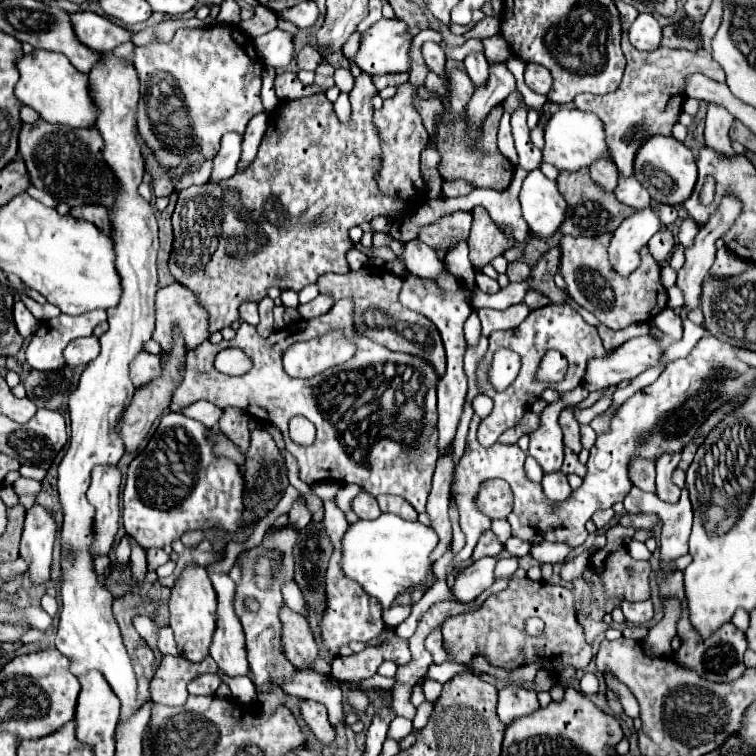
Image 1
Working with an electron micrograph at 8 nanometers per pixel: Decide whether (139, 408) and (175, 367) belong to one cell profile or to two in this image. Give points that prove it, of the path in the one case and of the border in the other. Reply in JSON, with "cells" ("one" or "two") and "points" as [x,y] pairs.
{"cells":"one","points":[[162,391]]}

